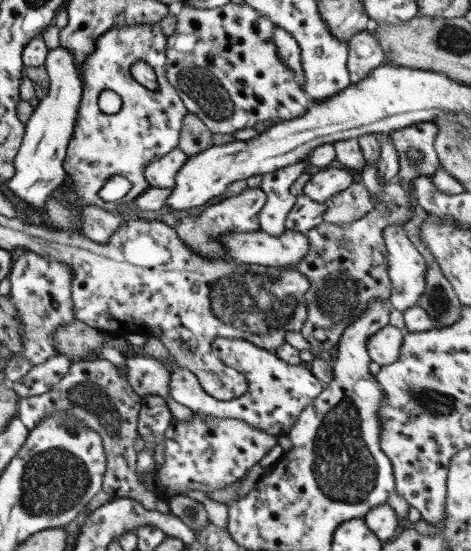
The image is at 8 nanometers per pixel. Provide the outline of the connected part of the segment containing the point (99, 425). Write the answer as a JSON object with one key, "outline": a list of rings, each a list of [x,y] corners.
{"outline":[[[102,357],[78,359],[72,362],[69,370],[51,390],[37,396],[19,398],[16,416],[28,429],[53,413],[75,417],[84,427],[93,429],[101,437],[107,464],[101,490],[107,492],[110,498],[130,498],[149,511],[169,515],[166,500],[158,493],[149,492],[136,477],[136,424],[141,397],[133,392],[126,378],[107,360]]]}

